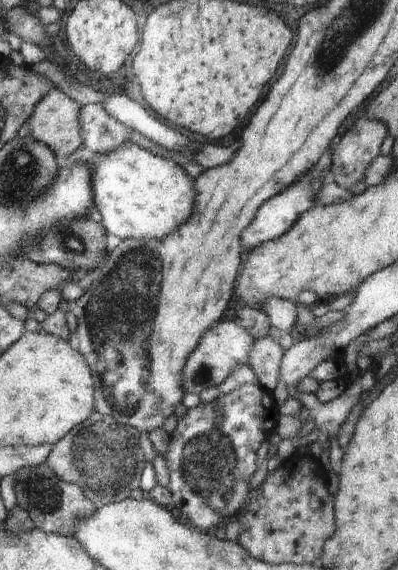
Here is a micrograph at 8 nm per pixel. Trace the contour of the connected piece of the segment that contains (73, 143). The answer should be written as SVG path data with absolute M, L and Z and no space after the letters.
M52 88L31 112L28 120L31 136L51 147L56 158L66 159L83 143L79 125L80 107L65 92Z

